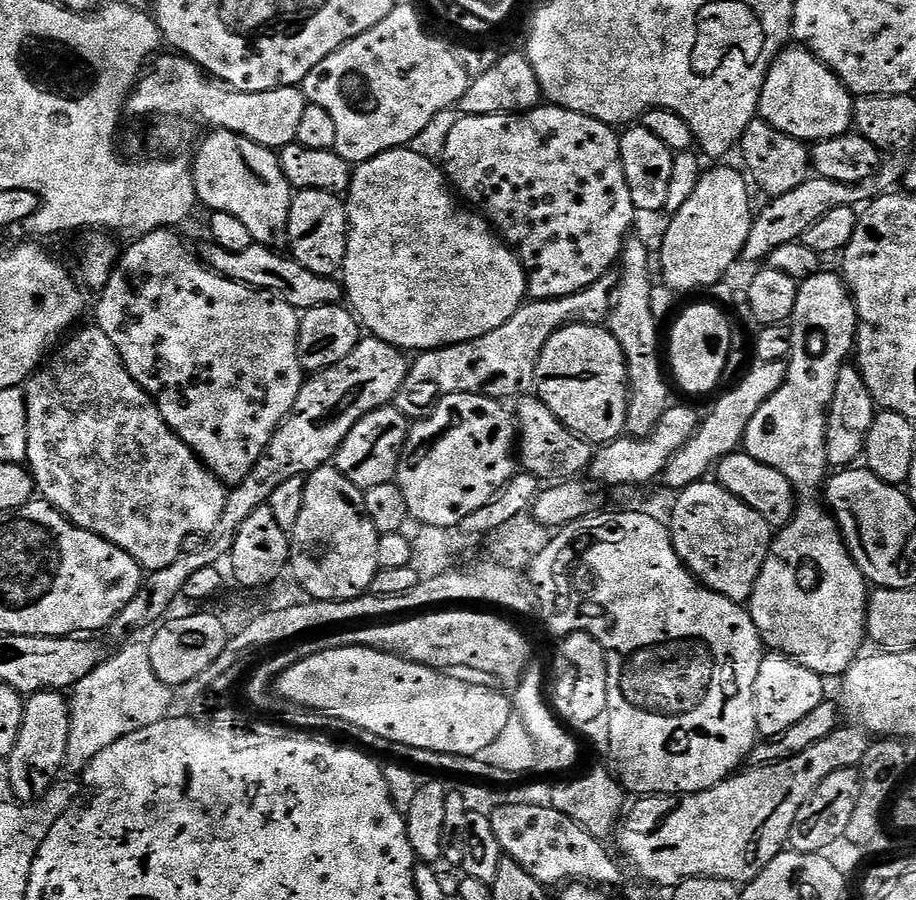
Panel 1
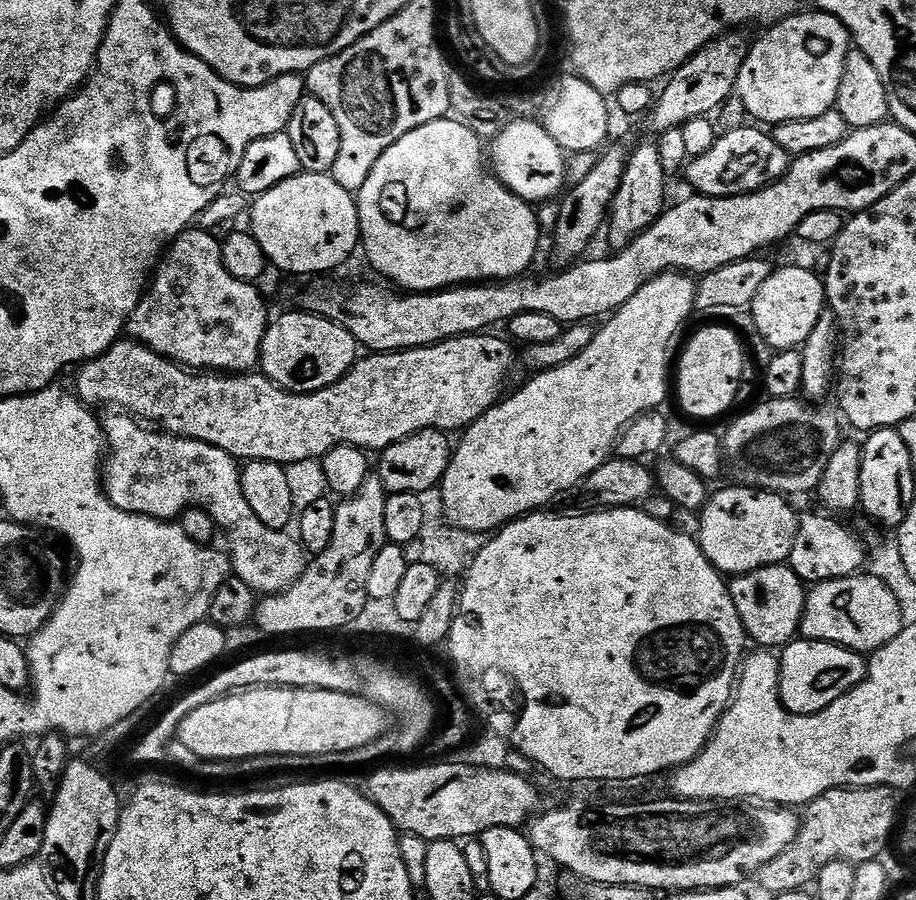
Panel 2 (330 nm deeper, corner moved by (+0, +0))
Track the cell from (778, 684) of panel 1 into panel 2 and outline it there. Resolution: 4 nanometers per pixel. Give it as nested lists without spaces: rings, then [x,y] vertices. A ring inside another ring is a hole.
[[[797,638],[779,656],[780,701],[793,717],[813,716],[815,712],[822,711],[842,698],[842,694],[854,690],[854,686],[861,684],[868,675],[868,665],[861,653],[825,640]]]

